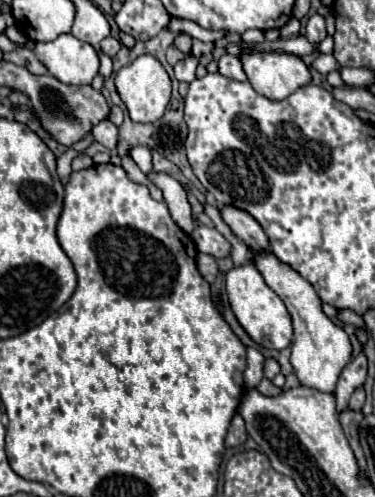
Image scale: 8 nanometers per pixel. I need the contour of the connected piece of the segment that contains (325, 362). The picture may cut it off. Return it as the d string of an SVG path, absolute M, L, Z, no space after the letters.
M250 250L250 254L252 254L252 264L258 268L264 282L282 298L282 302L286 304L292 316L294 340L292 340L290 364L294 366L294 372L300 384L332 394L336 390L336 384L344 366L352 358L352 344L348 334L344 332L342 326L334 324L322 312L322 300L318 298L316 290L308 280L304 280L296 270L292 270L292 266L280 262L270 250L260 250L260 252Z

